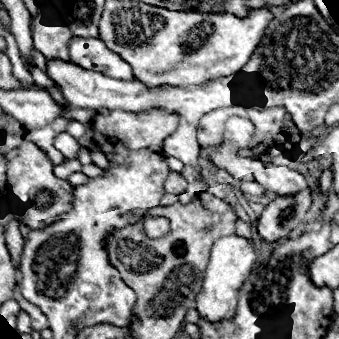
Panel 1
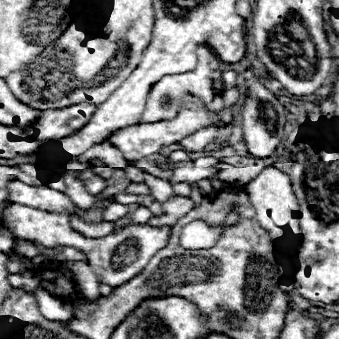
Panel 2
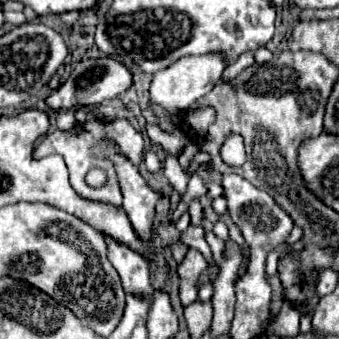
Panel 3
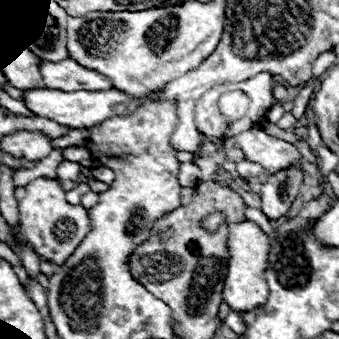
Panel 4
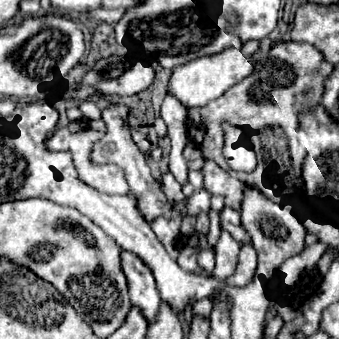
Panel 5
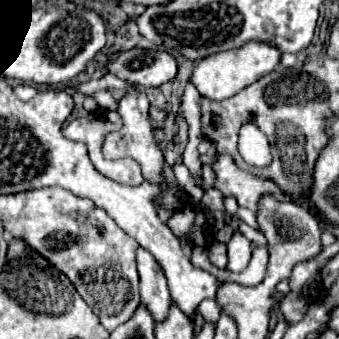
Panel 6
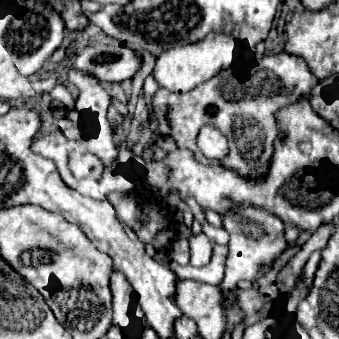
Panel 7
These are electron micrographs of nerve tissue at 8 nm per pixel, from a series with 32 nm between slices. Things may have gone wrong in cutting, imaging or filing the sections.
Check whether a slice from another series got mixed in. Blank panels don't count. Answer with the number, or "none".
none

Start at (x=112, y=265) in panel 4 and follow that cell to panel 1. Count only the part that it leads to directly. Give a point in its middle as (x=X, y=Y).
(x=64, y=272)

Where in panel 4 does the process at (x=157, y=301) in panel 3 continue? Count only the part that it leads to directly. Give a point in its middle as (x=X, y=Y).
(x=18, y=65)

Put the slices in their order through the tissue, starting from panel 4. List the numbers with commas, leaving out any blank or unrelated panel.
4, 1, 7, 6, 5, 2, 3

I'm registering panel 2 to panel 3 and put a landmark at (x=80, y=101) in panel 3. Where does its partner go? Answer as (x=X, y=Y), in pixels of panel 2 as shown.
(x=244, y=99)

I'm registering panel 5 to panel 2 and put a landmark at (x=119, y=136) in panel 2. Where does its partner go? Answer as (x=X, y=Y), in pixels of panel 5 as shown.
(x=147, y=218)

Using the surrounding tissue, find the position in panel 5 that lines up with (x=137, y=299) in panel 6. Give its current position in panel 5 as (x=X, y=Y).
(x=127, y=306)

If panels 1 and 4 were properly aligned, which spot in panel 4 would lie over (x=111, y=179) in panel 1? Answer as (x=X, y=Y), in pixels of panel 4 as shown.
(x=124, y=190)

